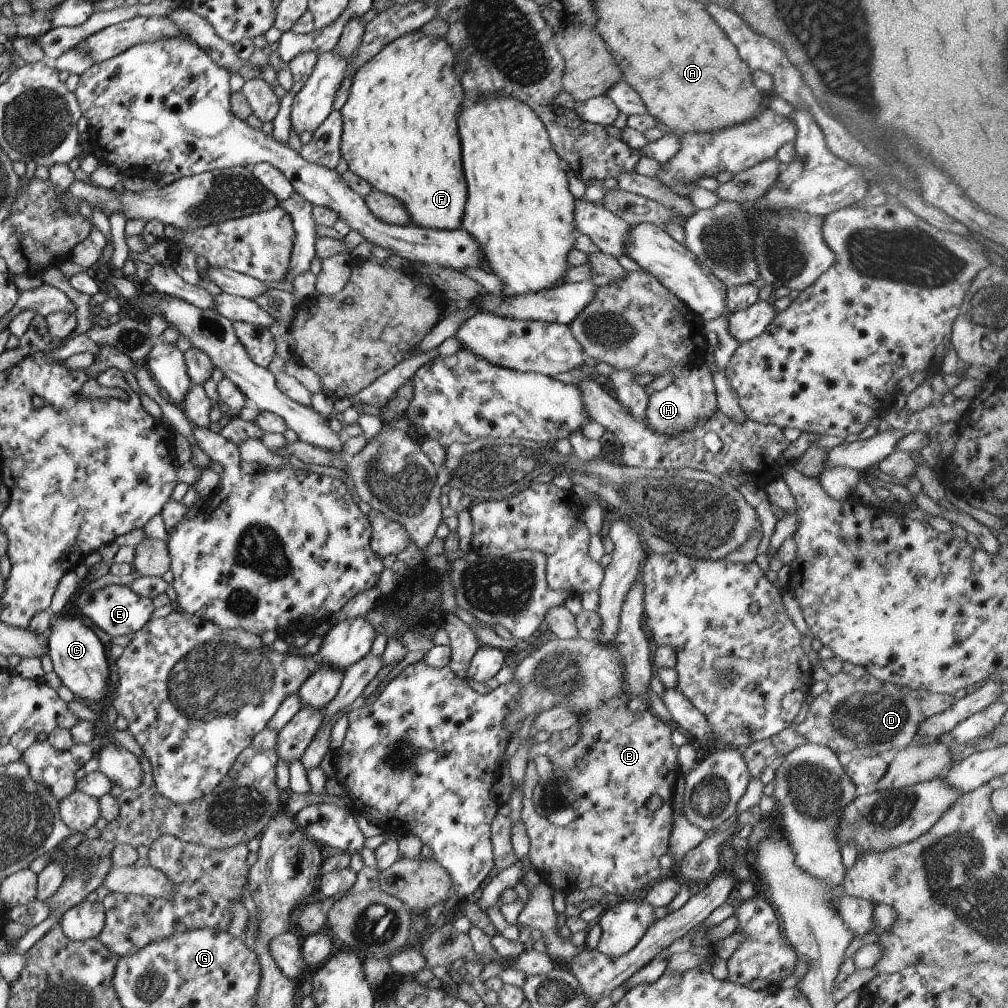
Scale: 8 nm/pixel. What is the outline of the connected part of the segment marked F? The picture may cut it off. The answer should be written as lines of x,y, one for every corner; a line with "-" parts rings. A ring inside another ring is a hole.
419,31
399,36
355,70
351,86
349,86
347,101
339,111
342,119
340,157
347,163
347,169
359,178
367,181
372,189
397,198
404,205
405,211
412,221
411,224
417,227
446,230
459,228
466,202
466,183
462,172
461,150
459,150
460,139
457,127
457,114
461,112
463,90
459,86
460,80
457,80
453,73
455,66
453,60
455,60
453,52
443,36
428,36

